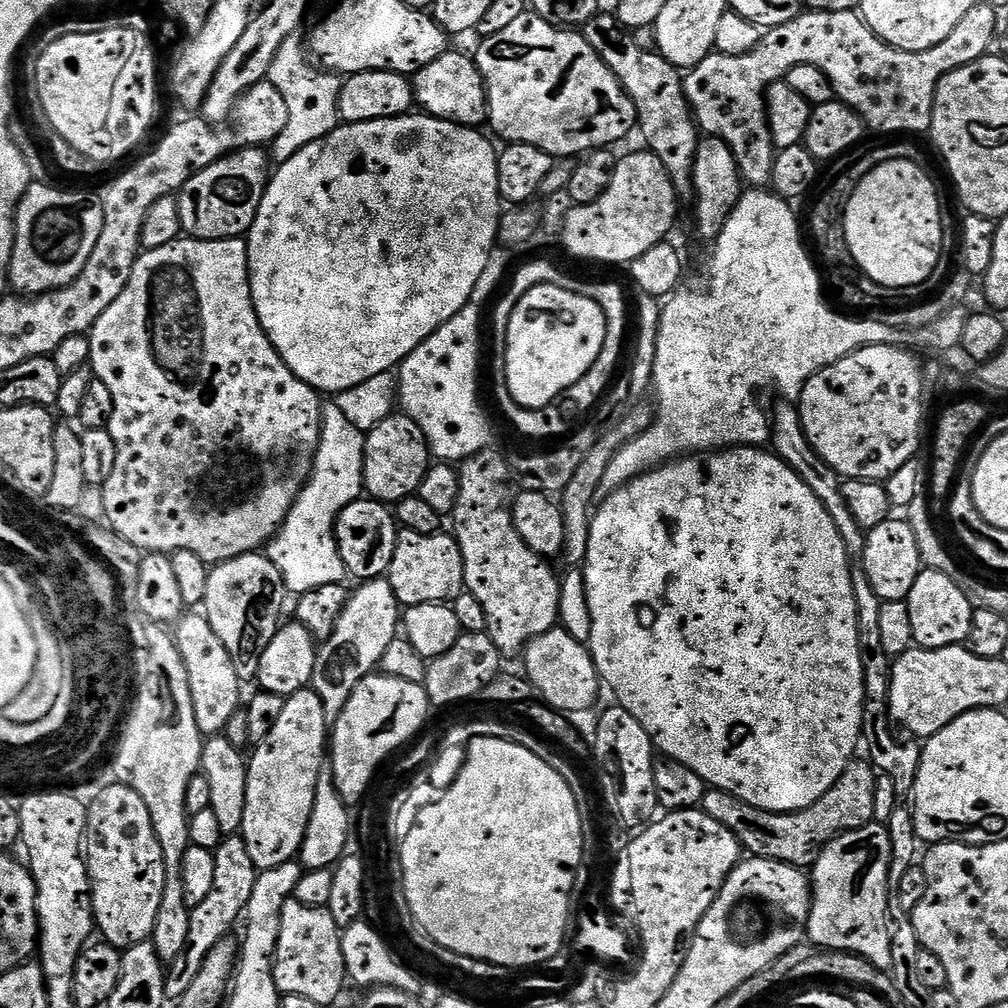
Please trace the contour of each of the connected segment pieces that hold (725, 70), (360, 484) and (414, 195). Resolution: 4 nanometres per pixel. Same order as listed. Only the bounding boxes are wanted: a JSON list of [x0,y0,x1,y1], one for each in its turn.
[[683,2,998,186],[266,402,365,594],[246,115,502,394]]

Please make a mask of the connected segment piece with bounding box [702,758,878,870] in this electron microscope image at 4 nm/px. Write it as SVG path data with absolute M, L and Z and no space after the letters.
M853 759L848 769L814 802L814 806L806 806L806 810L797 812L767 812L758 810L738 798L734 794L723 792L717 788L708 788L704 793L702 810L714 822L722 822L734 838L738 838L741 849L745 853L761 860L777 860L783 864L792 864L804 870L816 863L816 855L825 844L829 844L836 836L844 832L858 830L862 826L873 823L874 794L876 793L877 769L867 759Z

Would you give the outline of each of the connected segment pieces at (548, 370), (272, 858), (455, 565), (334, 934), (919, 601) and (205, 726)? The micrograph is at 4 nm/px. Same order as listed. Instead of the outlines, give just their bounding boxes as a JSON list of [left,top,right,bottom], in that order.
[[502,284,606,408],[239,687,330,870],[386,530,465,608],[272,898,346,1006],[907,568,974,648],[174,610,242,737]]

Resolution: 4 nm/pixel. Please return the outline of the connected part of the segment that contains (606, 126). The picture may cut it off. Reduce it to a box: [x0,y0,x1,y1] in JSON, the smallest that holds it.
[474,10,638,158]

